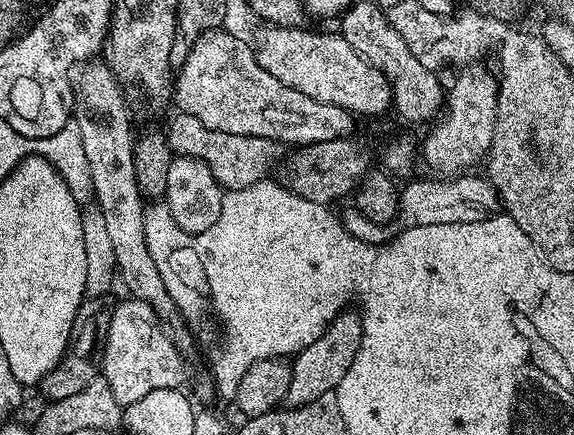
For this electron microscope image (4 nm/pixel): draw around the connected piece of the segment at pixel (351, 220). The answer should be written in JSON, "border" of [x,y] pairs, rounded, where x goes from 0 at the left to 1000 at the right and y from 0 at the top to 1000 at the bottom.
{"border":[[[812,398],[789,411],[747,409],[749,416],[714,418],[697,439],[695,490],[688,506],[660,515],[645,508],[629,485],[608,480],[598,487],[596,510],[624,554],[662,566],[681,556],[707,524],[733,522],[735,517],[824,515],[843,508],[866,492],[875,476],[871,448],[845,405],[829,407],[826,398]]]}

